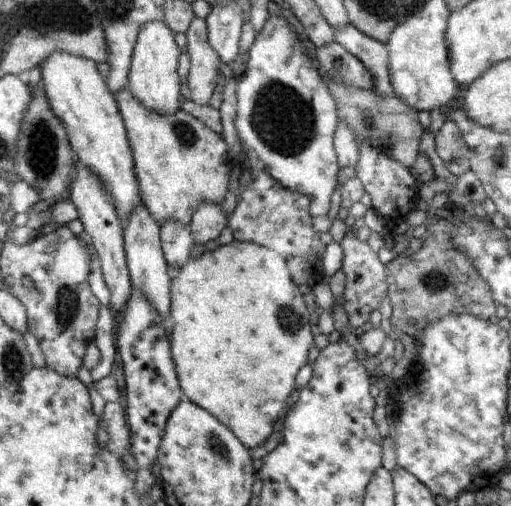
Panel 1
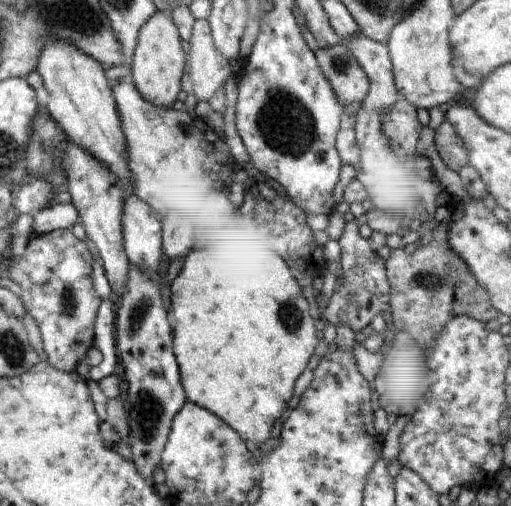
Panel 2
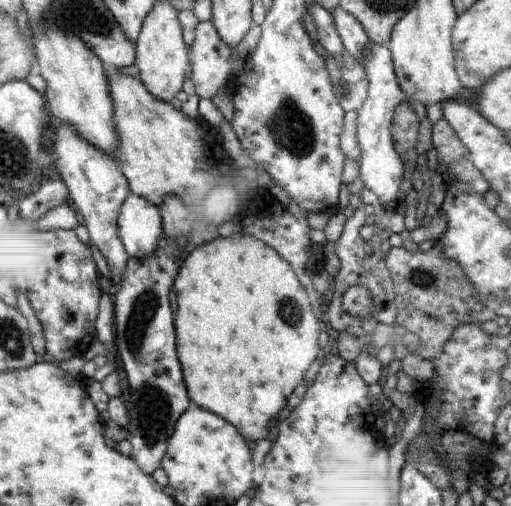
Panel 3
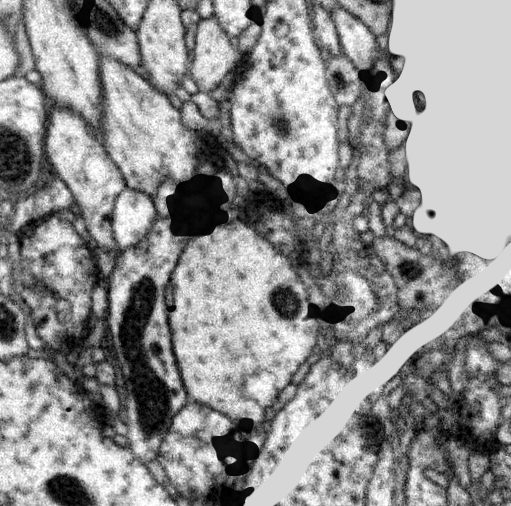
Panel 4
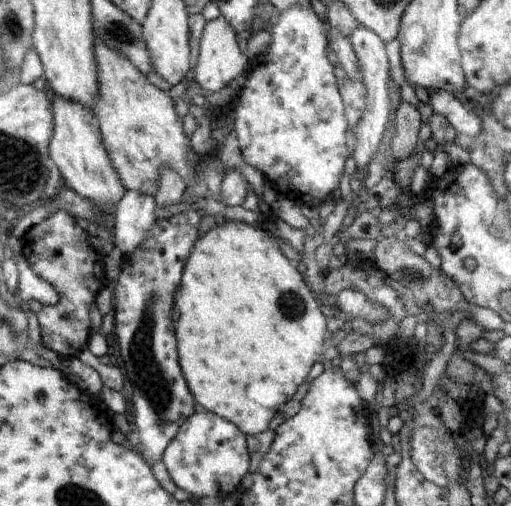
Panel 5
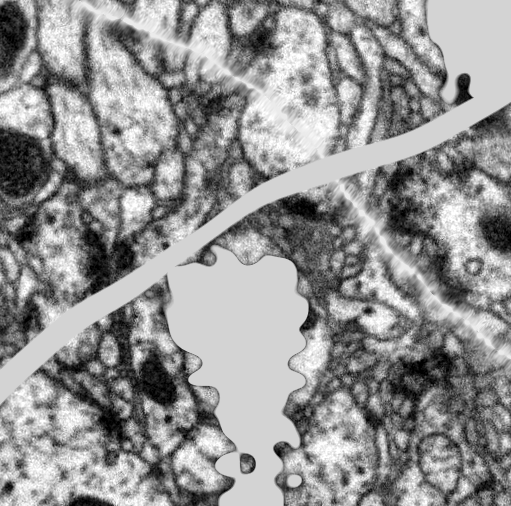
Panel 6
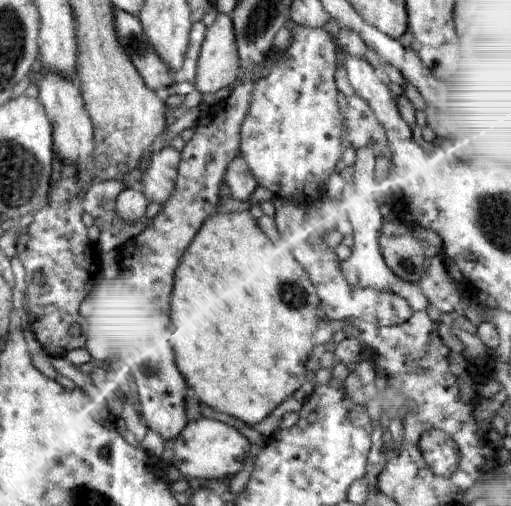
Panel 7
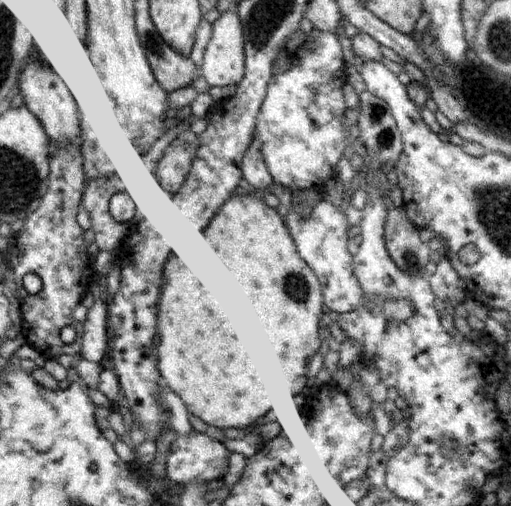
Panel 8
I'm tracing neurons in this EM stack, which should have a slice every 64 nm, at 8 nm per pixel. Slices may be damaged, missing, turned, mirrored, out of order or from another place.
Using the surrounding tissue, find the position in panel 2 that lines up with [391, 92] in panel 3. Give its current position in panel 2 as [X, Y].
[391, 92]

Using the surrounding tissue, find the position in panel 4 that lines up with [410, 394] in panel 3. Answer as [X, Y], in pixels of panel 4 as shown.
[415, 400]

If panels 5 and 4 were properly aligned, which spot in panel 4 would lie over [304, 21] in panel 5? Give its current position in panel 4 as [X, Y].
[298, 14]

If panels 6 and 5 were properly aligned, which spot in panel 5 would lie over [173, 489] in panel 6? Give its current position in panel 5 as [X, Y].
[167, 483]

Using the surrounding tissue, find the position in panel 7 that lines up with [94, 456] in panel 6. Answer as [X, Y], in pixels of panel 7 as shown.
[89, 442]

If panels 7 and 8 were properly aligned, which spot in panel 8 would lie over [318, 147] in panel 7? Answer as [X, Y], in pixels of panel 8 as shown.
[328, 140]

